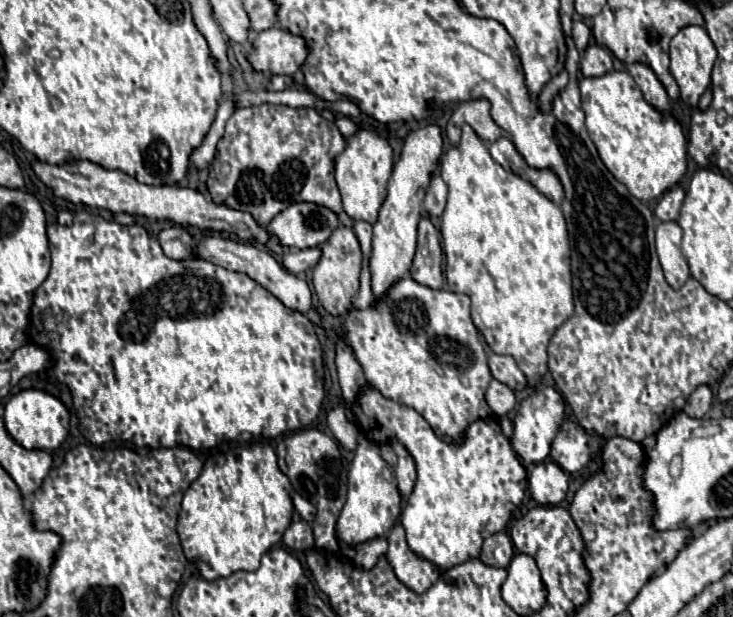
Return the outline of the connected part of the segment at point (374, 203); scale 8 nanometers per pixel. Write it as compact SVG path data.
M360 130L356 136L348 138L346 150L336 158L336 182L342 194L342 204L352 220L364 220L374 224L378 220L378 210L386 200L386 184L392 174L392 148L390 144L370 130Z

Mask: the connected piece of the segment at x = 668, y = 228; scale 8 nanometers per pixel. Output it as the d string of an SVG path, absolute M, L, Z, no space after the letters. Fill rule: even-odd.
M676 222L658 224L655 248L664 270L666 282L678 290L690 278L686 256L682 254L682 228Z

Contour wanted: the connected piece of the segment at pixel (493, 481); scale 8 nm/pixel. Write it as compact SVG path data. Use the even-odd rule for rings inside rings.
M366 384L360 390L358 402L352 404L352 412L354 412L354 424L362 436L370 438L376 444L398 440L412 454L412 458L416 462L418 480L414 484L414 492L408 498L408 504L400 516L400 522L406 530L406 540L408 540L408 546L412 552L434 562L444 572L454 564L476 558L480 554L484 538L488 538L490 534L504 532L504 528L512 516L512 510L524 498L528 478L526 478L522 462L512 452L510 442L504 436L504 432L494 416L470 422L464 430L464 440L460 444L448 444L434 434L430 424L416 410L382 396L370 384Z

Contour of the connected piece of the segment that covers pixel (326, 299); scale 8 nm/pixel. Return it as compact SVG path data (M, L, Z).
M338 226L334 234L328 238L328 242L324 242L322 256L314 266L314 278L312 278L318 300L330 314L344 316L352 306L352 298L360 288L360 266L362 266L362 252L354 228Z

